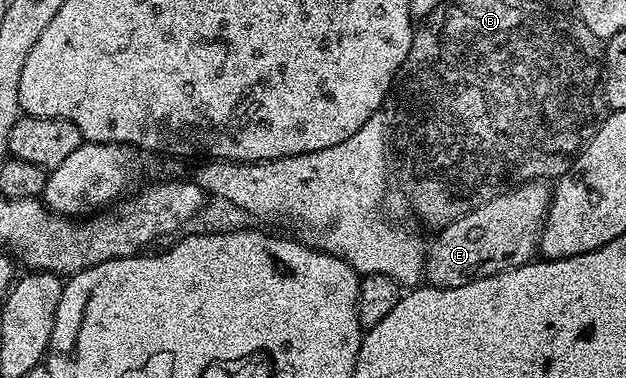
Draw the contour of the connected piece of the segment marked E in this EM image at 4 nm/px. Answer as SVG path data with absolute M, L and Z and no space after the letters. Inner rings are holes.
M545 180L523 181L497 193L493 199L485 201L468 215L456 219L448 227L437 230L435 237L438 238L432 243L430 241L425 250L425 280L438 289L464 287L464 283L472 283L476 279L484 279L521 265L531 264L540 249L542 229L546 225L551 196L551 186Z

